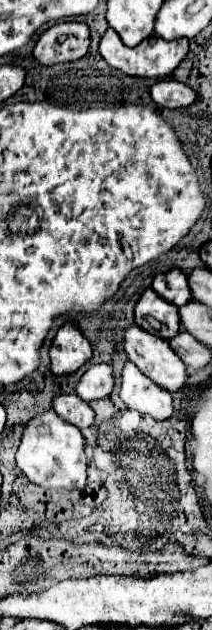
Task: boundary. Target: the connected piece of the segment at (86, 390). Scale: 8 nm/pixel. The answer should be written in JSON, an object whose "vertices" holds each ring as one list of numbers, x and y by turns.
{"vertices":[[109,363,91,365,77,385,77,395,85,403,93,403,93,401,109,397,113,391,113,385,115,385,115,379,113,379,113,369]]}

